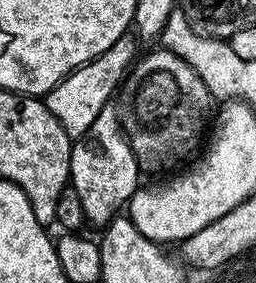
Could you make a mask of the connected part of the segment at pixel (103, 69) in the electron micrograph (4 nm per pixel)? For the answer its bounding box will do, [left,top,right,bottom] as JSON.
[44,36,136,140]

